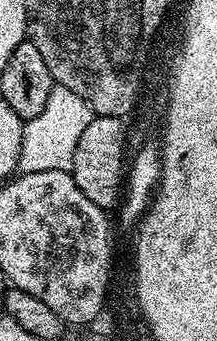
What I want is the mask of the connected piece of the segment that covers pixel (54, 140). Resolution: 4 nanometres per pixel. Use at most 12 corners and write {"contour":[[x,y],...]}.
{"contour":[[70,93],[47,95],[24,122],[22,174],[69,171],[89,113]]}

